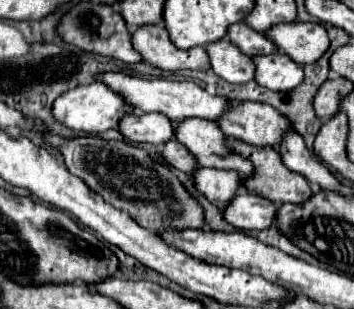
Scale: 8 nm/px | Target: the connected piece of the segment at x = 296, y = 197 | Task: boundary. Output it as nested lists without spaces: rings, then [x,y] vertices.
[[[238,140],[228,142],[230,142],[228,146],[234,146],[238,154],[252,160],[256,168],[254,176],[244,180],[246,188],[254,188],[260,196],[272,202],[292,202],[292,204],[306,202],[306,198],[314,194],[302,174],[296,174],[282,164],[282,158],[276,150],[268,146],[266,148],[246,146],[244,142]]]

